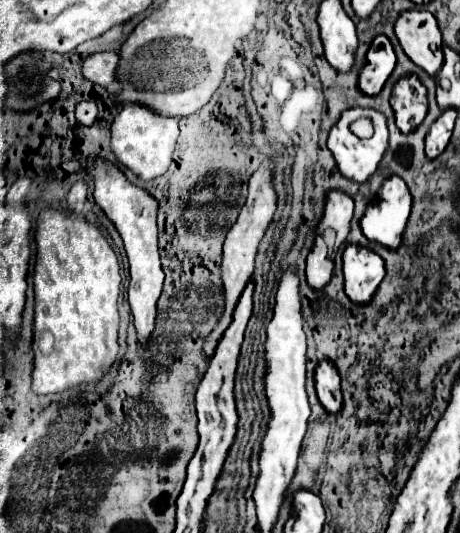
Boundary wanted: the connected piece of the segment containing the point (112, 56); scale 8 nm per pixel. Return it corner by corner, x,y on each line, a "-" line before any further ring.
104,51
104,53
94,53
84,61
82,73
88,81
94,81
110,91
114,91
114,83
118,81
116,69
118,69
120,55
114,51

